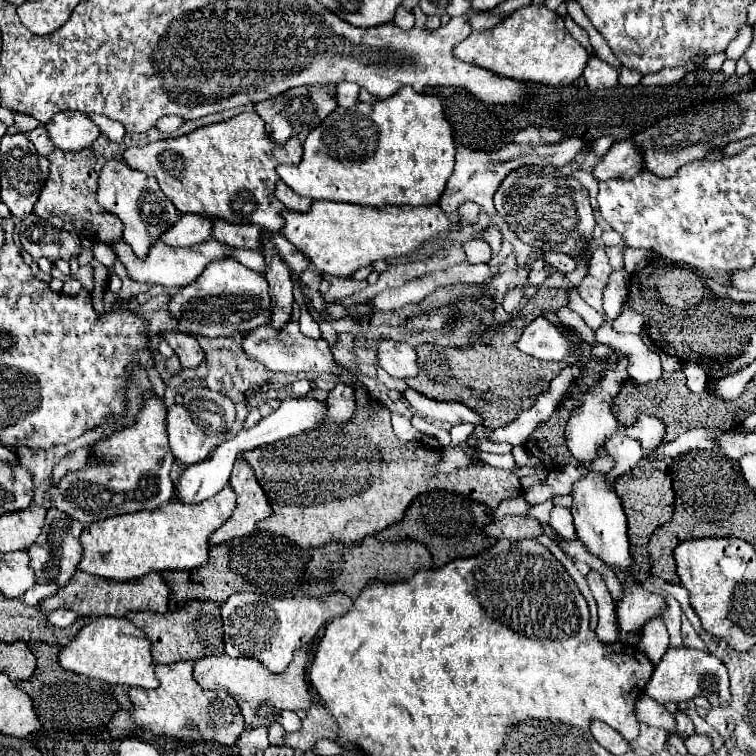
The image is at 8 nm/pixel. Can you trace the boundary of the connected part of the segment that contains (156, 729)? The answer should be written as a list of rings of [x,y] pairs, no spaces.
[[[182,660],[168,666],[156,666],[160,686],[156,690],[130,688],[130,700],[134,702],[134,722],[154,734],[166,734],[188,740],[210,740],[222,746],[234,746],[244,732],[244,716],[238,702],[224,690],[204,690],[192,676],[194,662]]]

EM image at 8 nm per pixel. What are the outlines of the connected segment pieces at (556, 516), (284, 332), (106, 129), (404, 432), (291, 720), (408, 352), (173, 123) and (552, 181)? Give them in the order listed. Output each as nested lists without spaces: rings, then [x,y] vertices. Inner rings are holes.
[[[556,506],[550,514],[550,522],[548,522],[554,532],[566,540],[574,540],[576,538],[576,532],[574,532],[574,522],[572,522],[572,514],[568,508],[562,508],[562,506]]]
[[[288,322],[282,330],[274,330],[272,326],[260,326],[252,330],[246,340],[242,342],[244,352],[262,364],[266,364],[274,372],[286,372],[286,374],[298,374],[298,372],[326,372],[340,376],[344,366],[338,364],[330,352],[330,346],[324,338],[314,340],[300,332],[298,322]]]
[[[92,114],[90,118],[96,122],[96,126],[102,130],[102,134],[104,134],[106,138],[110,138],[110,142],[122,142],[122,140],[124,140],[126,130],[124,130],[124,126],[122,126],[120,122],[110,120],[110,118],[106,118],[106,116],[98,116],[98,114]]]
[[[398,412],[392,414],[392,428],[394,428],[396,436],[398,436],[402,442],[420,442],[422,436],[424,436],[424,434],[420,434],[420,432],[410,424],[410,420],[408,420],[406,416],[402,416],[402,414],[398,414]]]
[[[284,710],[284,712],[282,712],[280,722],[284,724],[284,730],[286,730],[286,732],[298,732],[298,730],[300,730],[300,724],[302,724],[300,716],[298,716],[296,712],[290,712],[290,710]]]
[[[384,340],[378,346],[378,364],[394,378],[414,378],[418,374],[416,352],[406,342]]]
[[[166,116],[166,118],[160,118],[160,120],[158,120],[156,130],[162,132],[162,134],[172,134],[172,132],[178,130],[182,124],[184,124],[182,118],[178,118],[178,116]]]
[[[538,166],[510,172],[494,194],[494,206],[522,242],[576,256],[578,250],[588,246],[596,220],[588,200],[588,190],[584,190],[584,186],[580,186],[572,176],[556,174],[556,168]]]

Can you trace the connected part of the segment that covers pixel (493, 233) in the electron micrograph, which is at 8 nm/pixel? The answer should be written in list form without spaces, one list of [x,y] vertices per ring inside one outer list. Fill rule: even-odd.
[[[490,226],[490,228],[486,228],[484,232],[482,232],[482,236],[480,236],[484,242],[488,242],[490,244],[490,248],[492,248],[492,256],[496,256],[498,252],[500,252],[500,244],[502,244],[502,234],[500,234],[500,228],[498,226]]]

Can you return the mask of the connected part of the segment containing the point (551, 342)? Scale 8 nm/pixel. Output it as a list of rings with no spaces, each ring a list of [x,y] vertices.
[[[539,316],[532,321],[532,324],[526,326],[526,330],[518,340],[518,348],[538,360],[564,360],[566,356],[570,356],[572,350],[578,354],[580,360],[592,356],[590,352],[592,344],[588,342],[582,342],[580,346],[572,344],[562,332],[558,332],[554,324],[550,324],[550,321],[543,316]]]

